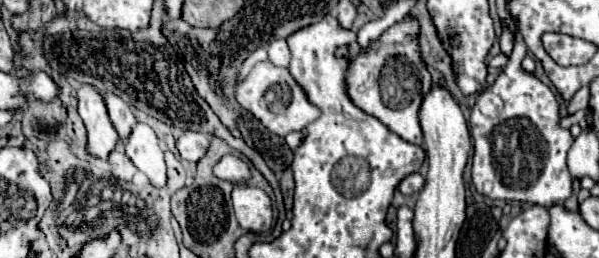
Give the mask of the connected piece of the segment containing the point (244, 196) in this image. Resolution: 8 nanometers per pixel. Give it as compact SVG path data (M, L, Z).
M241 183L233 187L231 199L233 199L235 217L245 231L267 233L271 229L273 211L265 191L249 189L247 183Z

